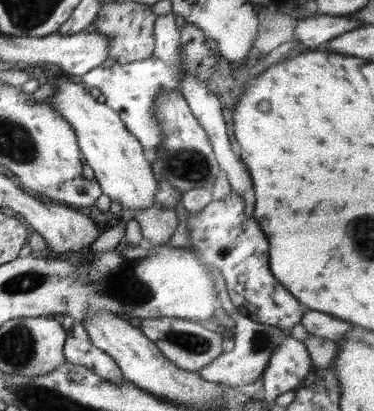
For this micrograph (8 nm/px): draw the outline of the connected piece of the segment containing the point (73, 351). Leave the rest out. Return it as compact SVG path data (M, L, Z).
M72 316L59 318L62 328L66 332L64 358L72 364L79 364L95 371L100 378L114 383L126 381L118 368L116 361L102 349L94 346L85 332L83 322Z

